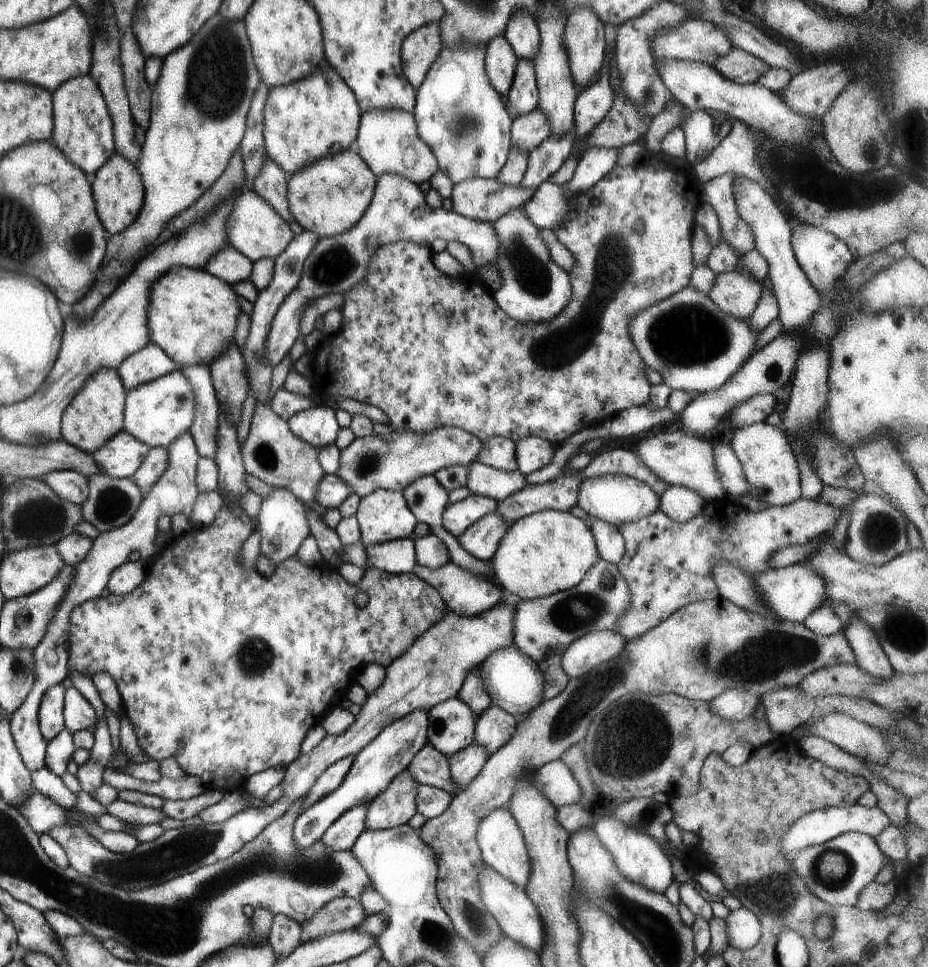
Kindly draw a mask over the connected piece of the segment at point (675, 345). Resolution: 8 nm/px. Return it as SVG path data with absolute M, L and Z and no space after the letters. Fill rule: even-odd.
M690 285L662 302L646 308L644 312L638 312L630 320L630 340L634 342L640 358L648 368L659 372L663 382L666 382L673 391L701 393L722 386L730 374L734 374L736 368L752 354L760 334L761 332L750 326L749 318L740 320L724 312L709 295L694 290Z

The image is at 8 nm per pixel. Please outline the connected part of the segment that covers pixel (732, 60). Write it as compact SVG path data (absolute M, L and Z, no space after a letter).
M734 47L726 56L720 56L714 66L726 80L732 80L738 84L754 84L760 80L762 74L770 70L770 66L761 58Z

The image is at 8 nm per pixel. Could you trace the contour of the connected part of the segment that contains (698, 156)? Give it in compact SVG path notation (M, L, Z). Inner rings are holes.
M703 110L686 114L682 120L682 128L688 138L686 157L692 167L700 164L704 158L708 158L724 137L720 134L721 131L716 130L712 115Z

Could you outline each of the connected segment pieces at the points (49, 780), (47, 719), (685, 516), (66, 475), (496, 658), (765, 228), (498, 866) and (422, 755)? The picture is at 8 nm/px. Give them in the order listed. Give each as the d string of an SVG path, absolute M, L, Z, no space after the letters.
M45 766L30 772L30 778L35 789L40 790L44 796L52 798L56 804L69 809L74 807L76 794L71 792L60 776L56 776Z
M62 683L51 686L44 692L38 710L40 730L46 742L56 738L65 727L63 717L64 694L67 686Z
M669 486L661 496L660 510L670 520L690 522L695 516L704 512L705 500L697 493L682 486Z
M56 470L42 476L43 482L50 490L56 492L58 498L68 500L72 504L82 504L88 498L88 477L72 470Z
M515 645L498 648L478 666L484 688L491 696L491 704L521 719L544 701L546 679L538 663Z
M739 174L734 175L732 188L736 210L740 214L740 218L754 232L755 249L768 262L767 276L770 276L770 280L772 280L772 290L774 290L774 296L779 304L779 317L782 326L784 326L783 332L790 334L792 330L802 328L812 318L812 314L818 310L818 307L822 306L824 300L812 286L812 283L804 274L804 270L800 268L800 264L794 256L791 244L791 228L788 226L788 220L776 206L776 202L768 196L768 192L764 192L764 188L760 188L758 182Z
M507 806L496 808L490 812L480 824L478 824L478 834L476 835L480 854L484 862L499 872L506 880L514 882L518 888L526 888L526 882L530 880L530 858L523 832L520 830L514 816Z
M429 743L424 745L424 748L420 748L420 752L416 752L407 770L420 785L442 789L451 795L460 794L463 791L452 782L447 757Z

